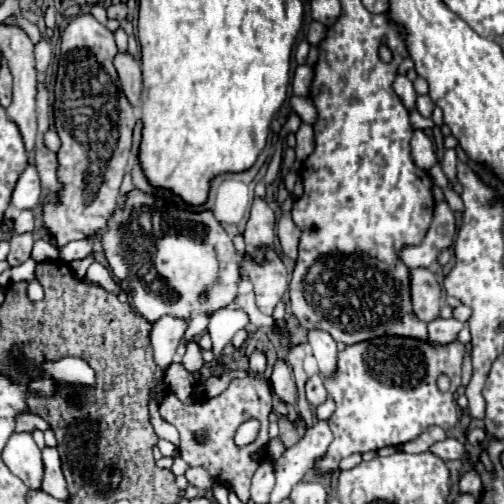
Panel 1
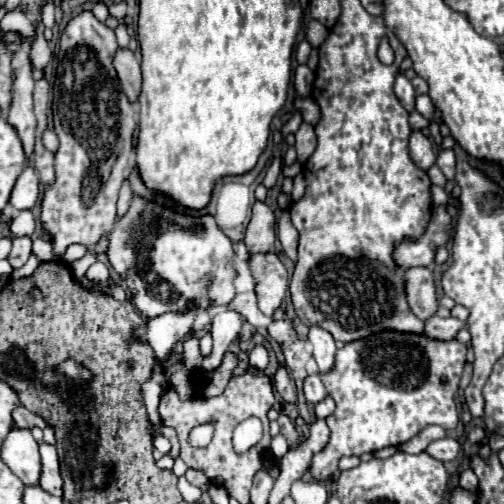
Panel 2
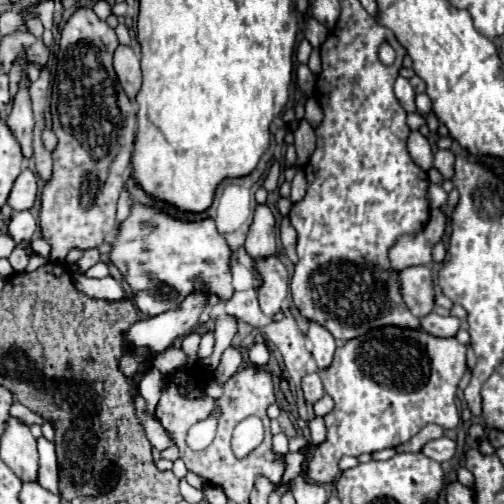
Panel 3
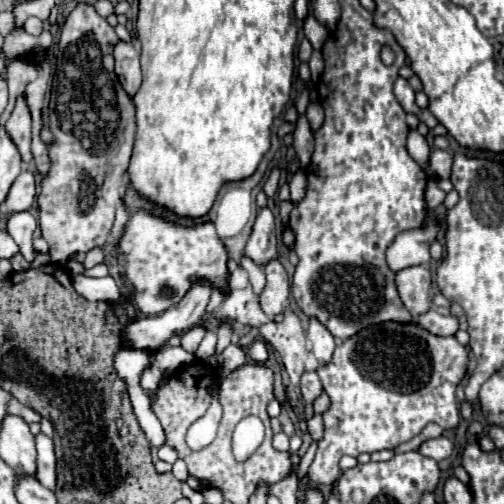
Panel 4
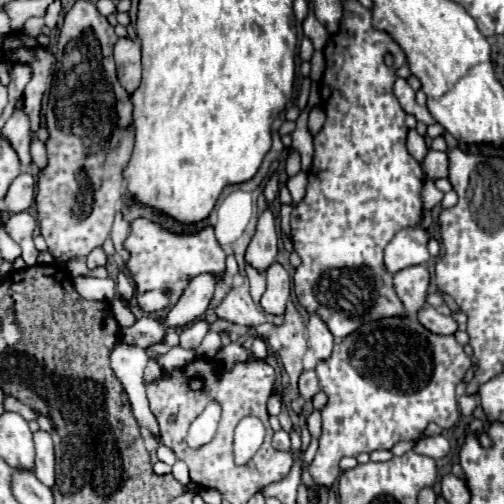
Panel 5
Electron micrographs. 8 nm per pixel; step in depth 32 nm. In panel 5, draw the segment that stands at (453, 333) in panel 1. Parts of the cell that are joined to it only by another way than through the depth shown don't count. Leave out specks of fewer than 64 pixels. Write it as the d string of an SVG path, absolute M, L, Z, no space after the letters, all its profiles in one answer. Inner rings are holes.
M432 306L418 312L418 320L420 320L420 324L424 324L424 328L428 328L430 332L442 334L442 336L444 334L454 334L458 330L458 324L456 324L456 320L452 316L442 316Z

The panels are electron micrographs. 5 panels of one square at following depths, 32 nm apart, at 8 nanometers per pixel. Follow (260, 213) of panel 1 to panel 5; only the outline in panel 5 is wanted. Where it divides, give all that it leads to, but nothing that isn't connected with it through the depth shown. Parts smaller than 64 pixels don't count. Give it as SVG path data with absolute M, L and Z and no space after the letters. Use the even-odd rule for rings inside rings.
M266 208L260 216L258 216L258 224L256 224L256 232L246 248L246 260L258 268L260 272L264 272L274 260L276 260L276 252L278 252L278 236L276 236L275 217L272 212Z

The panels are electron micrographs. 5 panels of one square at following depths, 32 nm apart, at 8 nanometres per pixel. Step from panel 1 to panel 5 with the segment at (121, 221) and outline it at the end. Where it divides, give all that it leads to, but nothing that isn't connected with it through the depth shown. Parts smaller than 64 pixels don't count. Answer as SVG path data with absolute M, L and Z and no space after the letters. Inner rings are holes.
M136 218L130 224L124 248L130 252L124 268L134 282L134 298L138 306L148 314L174 306L192 278L200 274L212 274L216 278L222 278L226 272L226 252L220 248L212 226L204 226L196 232L170 232L158 222Z

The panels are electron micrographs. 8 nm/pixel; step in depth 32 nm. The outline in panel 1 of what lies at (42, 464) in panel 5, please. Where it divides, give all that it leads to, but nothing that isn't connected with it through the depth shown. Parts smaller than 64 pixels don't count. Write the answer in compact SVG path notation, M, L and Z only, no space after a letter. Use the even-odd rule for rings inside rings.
M44 448L42 460L44 460L44 470L46 470L44 482L42 482L44 492L48 492L50 496L54 496L58 500L68 500L68 488L66 488L66 480L62 474L58 450L56 448Z

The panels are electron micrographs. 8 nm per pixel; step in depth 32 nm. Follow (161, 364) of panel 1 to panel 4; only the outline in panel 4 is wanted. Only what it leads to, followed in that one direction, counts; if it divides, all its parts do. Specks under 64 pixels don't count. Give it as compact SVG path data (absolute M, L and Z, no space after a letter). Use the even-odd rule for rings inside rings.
M202 280L202 282L196 282L192 284L192 288L188 290L188 294L182 298L182 302L170 310L166 310L164 314L156 314L156 316L144 316L144 318L138 318L134 320L132 324L128 324L128 328L124 330L124 338L128 342L128 346L132 348L142 348L142 350L160 350L168 344L168 340L174 336L174 334L184 334L188 332L190 328L198 326L198 322L202 320L202 314L206 310L206 304L210 300L210 294L212 294L212 286Z

